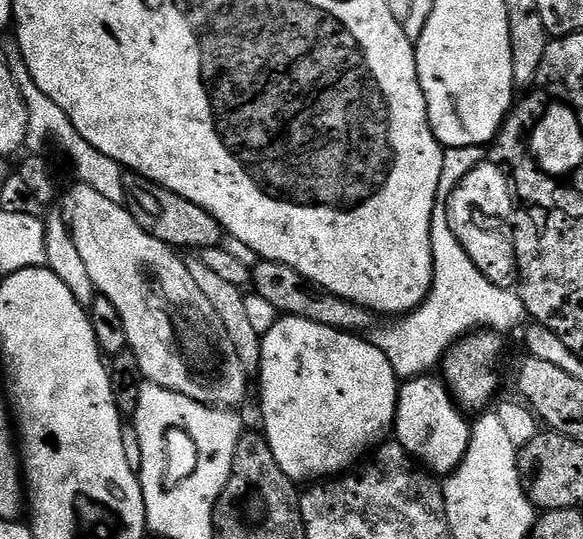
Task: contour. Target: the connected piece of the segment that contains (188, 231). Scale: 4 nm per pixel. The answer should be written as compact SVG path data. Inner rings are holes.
M132 175L126 181L128 187L127 204L130 206L134 219L154 239L171 245L177 251L203 251L217 248L226 234L218 219L210 215L198 203L190 203L182 195L170 191L161 185L139 175Z

